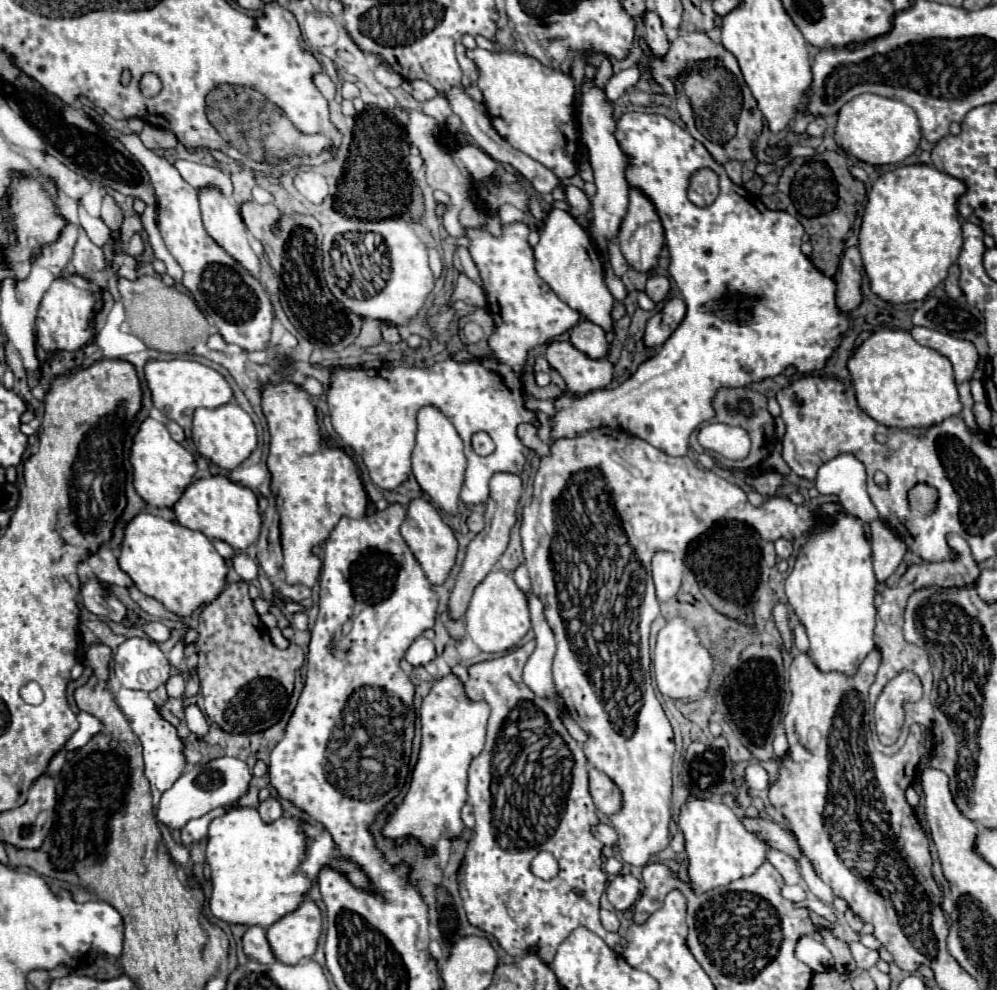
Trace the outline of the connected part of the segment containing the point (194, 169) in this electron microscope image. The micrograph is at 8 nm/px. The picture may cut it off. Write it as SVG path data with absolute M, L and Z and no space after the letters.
M174 161L174 167L182 175L182 179L194 189L200 191L202 187L218 187L222 195L226 195L228 199L232 197L232 181L228 173L224 173L222 169L208 167L202 163L192 163L192 161Z

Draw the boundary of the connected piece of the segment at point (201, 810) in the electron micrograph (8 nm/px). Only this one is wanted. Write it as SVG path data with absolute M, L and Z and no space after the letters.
M218 757L208 765L196 765L190 771L182 773L180 779L168 791L162 793L156 817L160 823L164 823L170 829L182 829L190 819L204 817L212 809L226 807L232 801L240 799L246 793L250 779L252 773L248 765L234 757Z

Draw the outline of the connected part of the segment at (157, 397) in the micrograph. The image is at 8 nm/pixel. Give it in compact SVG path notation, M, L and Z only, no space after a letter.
M190 359L148 361L144 367L144 375L146 375L148 389L152 393L154 407L160 409L168 419L176 421L184 431L190 431L194 409L198 409L198 407L216 409L216 407L232 401L232 389L226 383L226 379L218 371L206 367L198 361L190 361Z

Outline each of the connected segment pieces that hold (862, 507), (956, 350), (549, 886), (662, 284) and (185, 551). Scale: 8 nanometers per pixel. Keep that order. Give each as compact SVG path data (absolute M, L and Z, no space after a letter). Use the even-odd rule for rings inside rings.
M854 455L834 457L824 463L818 471L816 489L822 495L838 495L842 507L864 523L878 519L878 511L866 493L866 471Z
M912 327L910 333L920 345L926 345L952 361L954 379L958 385L974 375L978 365L978 353L970 341L956 339L952 335L944 335L928 327Z
M536 639L504 657L482 661L468 669L470 679L464 683L464 691L472 701L484 701L490 705L490 719L486 747L470 763L468 771L468 803L474 807L476 825L474 837L466 845L466 853L458 871L458 883L468 921L474 927L494 935L500 947L516 961L522 959L532 945L536 945L542 947L542 959L550 963L558 945L580 925L600 935L608 947L620 943L620 935L606 931L598 917L598 899L606 889L606 873L602 871L602 843L590 833L590 827L598 823L598 817L596 805L588 791L586 757L582 753L582 745L576 743L562 725L558 707L548 699L536 697L522 681L522 669L534 647ZM538 851L554 853L560 865L560 873L550 881L538 879L530 873L530 861L538 855ZM574 887L580 887L584 895L574 895Z
M654 275L648 279L646 283L646 295L654 301L654 303L660 303L668 297L670 293L670 281L668 277L662 277L662 275Z
M138 513L134 519L126 523L124 539L120 545L120 555L118 555L118 565L144 595L162 601L166 609L182 617L190 615L198 605L210 603L212 599L216 599L220 589L226 585L226 573L228 573L226 561L218 555L218 551L214 549L212 541L206 535L202 535L200 531L186 529L174 521L168 521L152 513Z

